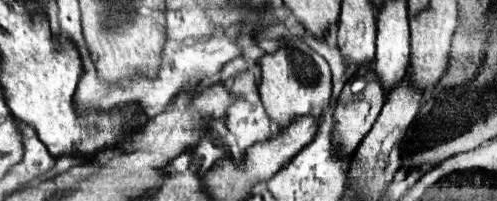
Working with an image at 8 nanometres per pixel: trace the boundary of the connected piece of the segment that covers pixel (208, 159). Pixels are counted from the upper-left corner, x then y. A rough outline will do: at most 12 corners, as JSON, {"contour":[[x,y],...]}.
{"contour":[[204,135],[196,147],[196,155],[202,157],[202,171],[208,169],[226,151],[212,143],[214,135]]}

